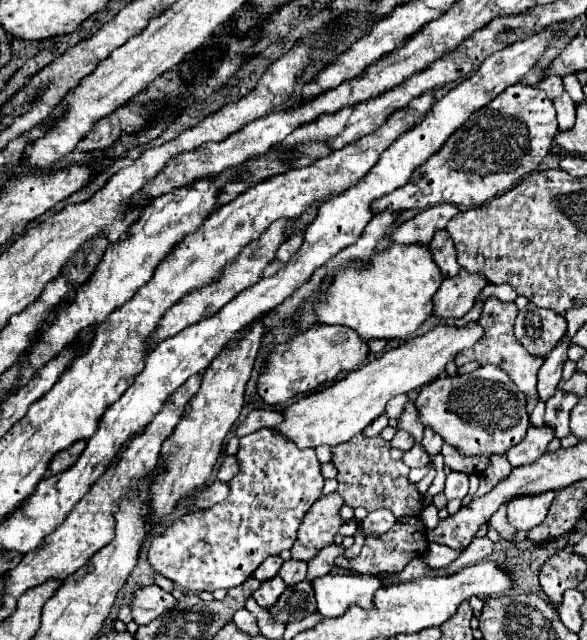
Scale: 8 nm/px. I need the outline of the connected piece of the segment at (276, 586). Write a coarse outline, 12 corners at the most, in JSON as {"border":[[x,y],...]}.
{"border":[[280,577],[264,581],[252,597],[264,609],[272,607],[284,589]]}

